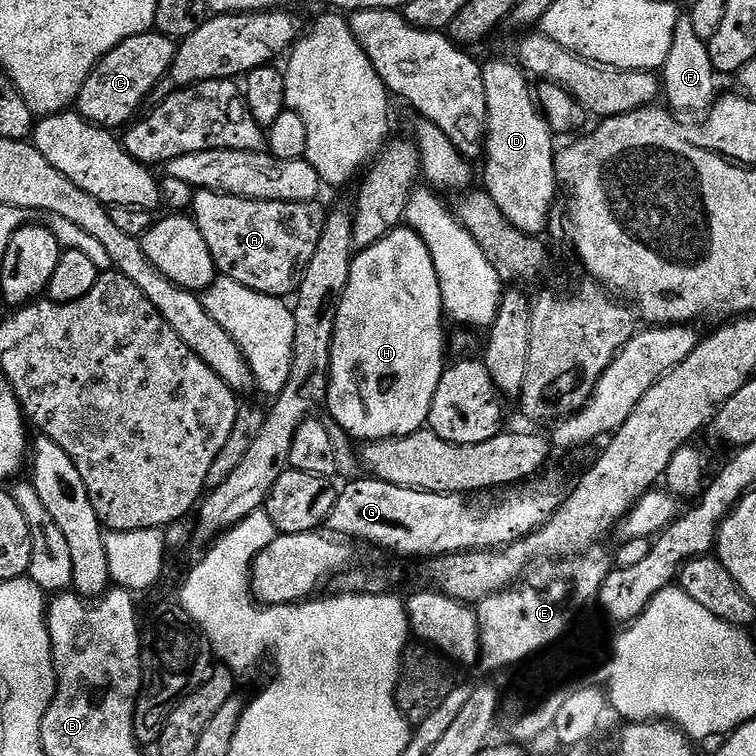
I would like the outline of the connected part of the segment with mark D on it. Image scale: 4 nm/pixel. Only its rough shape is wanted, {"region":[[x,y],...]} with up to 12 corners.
{"region":[[485,61],[483,189],[541,235],[555,135],[524,70]]}

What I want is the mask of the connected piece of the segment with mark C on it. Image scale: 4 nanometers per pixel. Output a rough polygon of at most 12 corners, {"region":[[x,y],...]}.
{"region":[[155,30],[96,63],[74,105],[117,130],[164,81],[177,45]]}

